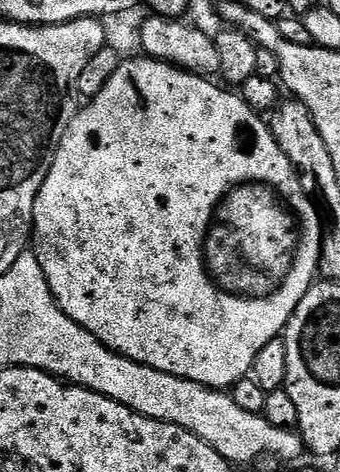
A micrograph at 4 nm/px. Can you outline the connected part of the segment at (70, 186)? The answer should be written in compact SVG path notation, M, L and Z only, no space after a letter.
M126 58L119 63L118 69L112 74L112 78L108 78L108 82L100 90L100 94L89 97L88 102L83 103L75 112L74 117L70 119L70 125L66 127L66 133L64 138L60 142L60 146L56 150L54 155L54 161L52 166L48 170L48 174L44 178L44 182L40 186L38 191L38 197L34 203L34 222L32 225L32 251L34 257L40 262L40 270L44 272L44 278L48 282L48 286L52 290L54 300L60 306L60 310L64 310L64 314L68 314L68 318L72 318L72 322L76 322L80 326L84 326L84 330L88 330L94 335L99 342L104 346L108 346L112 351L119 352L124 358L128 358L132 362L140 362L144 366L152 366L152 370L160 370L164 374L172 374L176 378L184 378L185 380L191 380L197 384L202 384L206 388L216 388L219 390L229 390L234 387L234 384L238 380L247 379L251 375L252 367L254 365L254 358L256 354L260 352L268 344L268 342L274 340L279 333L283 331L284 324L280 319L273 320L272 317L266 316L266 304L262 300L245 300L242 296L237 296L234 292L225 292L224 289L218 288L216 281L210 277L210 272L206 269L206 244L202 239L206 236L206 231L210 228L210 215L214 212L214 207L221 202L226 196L226 191L229 188L234 188L237 184L266 184L262 188L262 192L268 199L274 200L278 196L278 192L284 199L290 200L290 204L294 208L307 207L308 197L306 191L302 188L302 180L298 176L297 170L292 166L292 162L288 162L288 158L284 154L284 150L280 150L280 146L276 146L276 138L272 138L270 133L269 123L265 119L262 120L255 109L250 108L249 105L242 100L242 97L237 91L227 90L225 87L217 88L213 84L213 79L207 78L202 74L195 74L192 71L185 71L180 67L175 66L172 63L167 63L164 60L157 60L151 58L143 58L144 60L138 60L139 58Z

